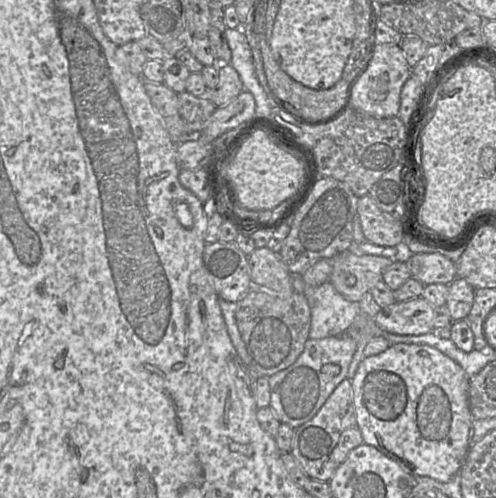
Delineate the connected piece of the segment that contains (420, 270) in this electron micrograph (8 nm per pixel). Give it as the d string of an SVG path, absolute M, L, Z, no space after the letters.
M439 252L416 253L407 260L412 277L424 285L450 284L457 277L455 263Z

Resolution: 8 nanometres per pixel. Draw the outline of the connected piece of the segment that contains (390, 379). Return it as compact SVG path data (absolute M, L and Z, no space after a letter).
M391 344L382 353L365 357L350 379L355 416L363 442L394 460L413 476L449 482L459 473L472 445L474 419L469 409L469 379L455 361L426 344Z

